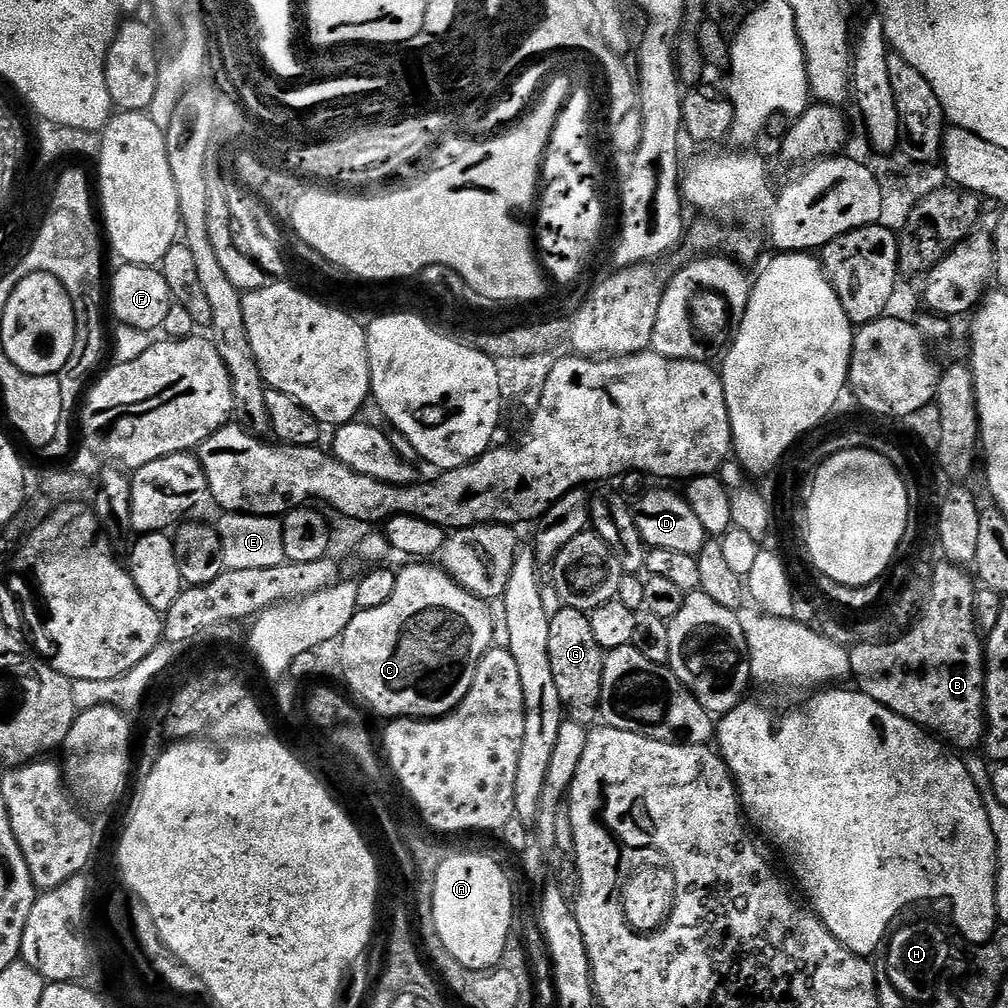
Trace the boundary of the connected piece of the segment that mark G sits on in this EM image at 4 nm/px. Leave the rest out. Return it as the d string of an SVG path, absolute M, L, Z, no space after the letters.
M565 607L558 610L549 617L549 653L554 682L557 683L558 696L562 699L567 717L588 726L597 719L599 713L606 654L595 641L587 613Z

